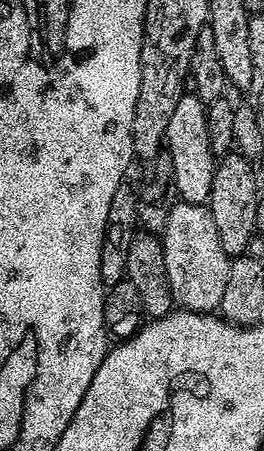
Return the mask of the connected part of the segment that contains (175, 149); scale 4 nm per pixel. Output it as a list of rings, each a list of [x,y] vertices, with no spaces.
[[[186,94],[178,102],[174,109],[174,115],[170,117],[170,126],[166,126],[166,156],[172,162],[172,180],[176,183],[177,197],[185,204],[207,205],[210,186],[214,182],[214,170],[218,160],[210,150],[210,134],[206,130],[206,118],[208,110],[203,100],[199,100],[194,94]]]

